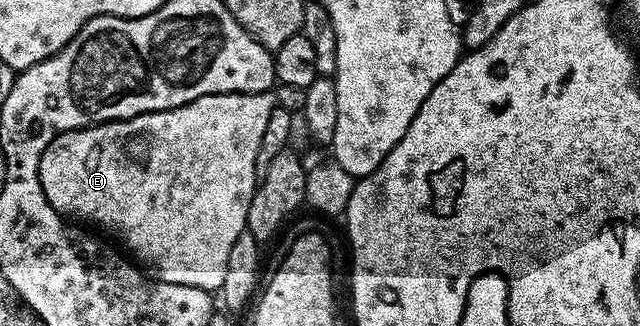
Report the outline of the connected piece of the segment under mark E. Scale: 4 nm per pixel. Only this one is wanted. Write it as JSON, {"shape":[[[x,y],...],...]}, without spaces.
{"shape":[[[272,92],[266,94],[207,94],[198,96],[198,100],[190,100],[190,104],[182,104],[173,110],[139,114],[133,118],[121,118],[118,122],[99,122],[97,126],[88,126],[85,130],[71,130],[65,134],[59,134],[40,157],[42,192],[46,192],[46,200],[50,200],[50,204],[61,216],[79,220],[81,223],[93,222],[94,225],[109,230],[114,237],[120,238],[121,244],[125,246],[123,249],[133,259],[141,258],[141,260],[136,260],[143,263],[145,267],[153,266],[157,270],[155,273],[159,281],[186,284],[209,292],[219,291],[222,280],[226,276],[226,260],[230,260],[230,248],[234,248],[234,240],[238,240],[238,236],[245,233],[248,225],[250,200],[258,185],[255,180],[255,160],[267,121],[276,106],[276,98]]]}

